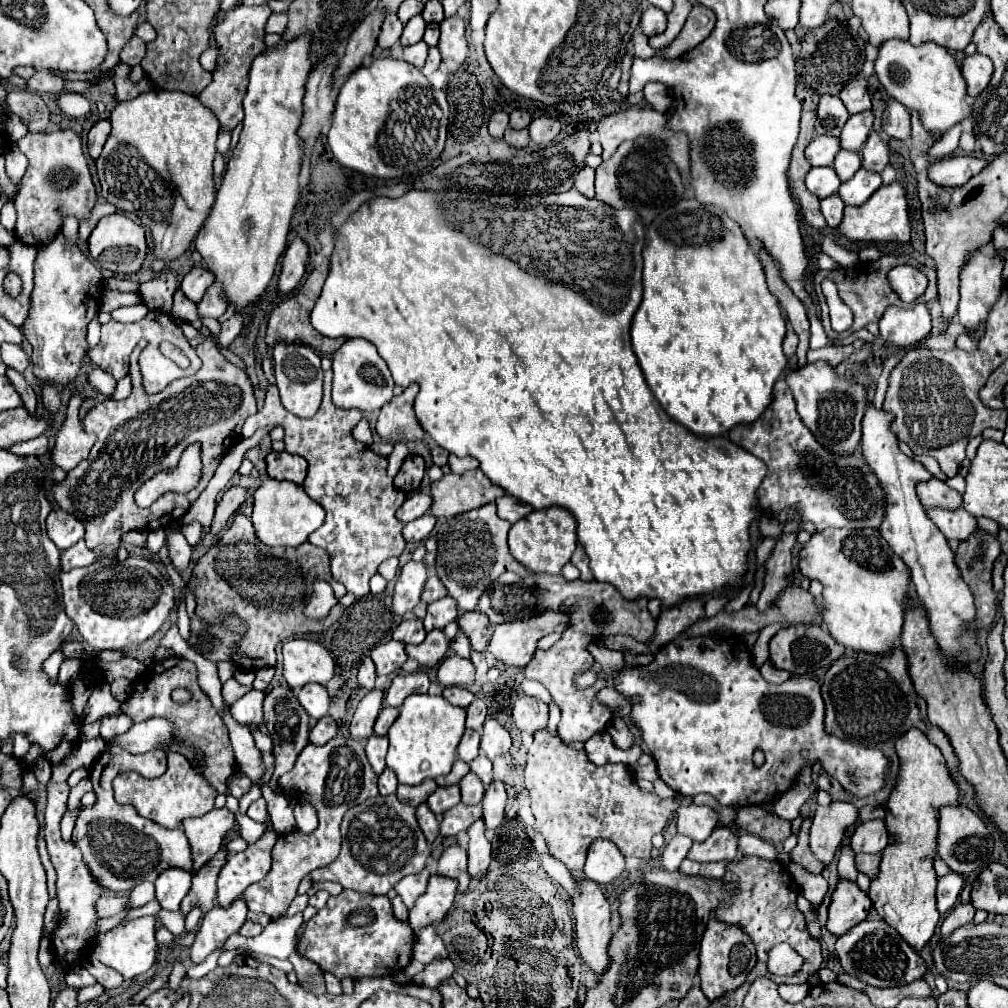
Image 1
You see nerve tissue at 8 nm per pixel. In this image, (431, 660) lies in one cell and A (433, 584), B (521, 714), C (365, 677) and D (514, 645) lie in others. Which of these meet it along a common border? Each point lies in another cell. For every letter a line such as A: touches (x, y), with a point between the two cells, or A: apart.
A: apart
B: apart
C: apart
D: apart

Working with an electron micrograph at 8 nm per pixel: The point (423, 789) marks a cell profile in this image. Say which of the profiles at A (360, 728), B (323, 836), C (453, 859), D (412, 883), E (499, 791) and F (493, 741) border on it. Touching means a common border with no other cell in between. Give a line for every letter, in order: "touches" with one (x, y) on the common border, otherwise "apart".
A: apart
B: apart
C: apart
D: apart
E: apart
F: apart

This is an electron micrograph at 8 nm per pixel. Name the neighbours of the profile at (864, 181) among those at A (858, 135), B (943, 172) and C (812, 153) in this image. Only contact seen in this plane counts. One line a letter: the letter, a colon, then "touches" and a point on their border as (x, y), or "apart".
A: apart
B: apart
C: apart

